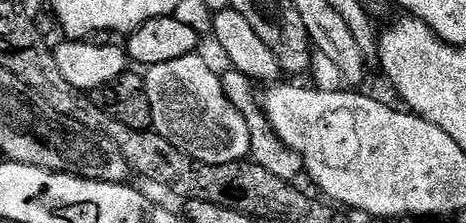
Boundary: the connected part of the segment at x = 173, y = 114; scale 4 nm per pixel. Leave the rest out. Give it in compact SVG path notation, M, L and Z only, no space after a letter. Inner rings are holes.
M199 54L176 58L173 62L152 64L146 69L145 79L151 107L151 128L157 134L161 134L161 138L173 142L177 150L189 154L189 158L193 158L199 164L224 164L250 157L249 126L245 126L245 118L241 118L233 102L225 98L220 73L215 73Z

